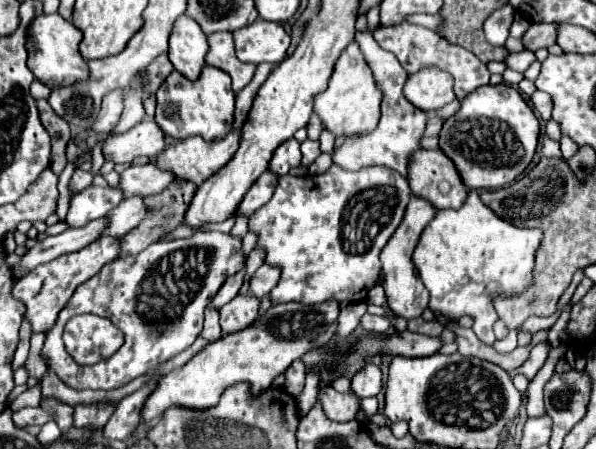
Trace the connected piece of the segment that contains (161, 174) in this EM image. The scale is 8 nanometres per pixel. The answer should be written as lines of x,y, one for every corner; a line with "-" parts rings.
148,163
142,167
132,165
126,171
122,171
118,187
124,193
124,199
130,199
134,195
144,199
148,195
156,195
164,191
164,187
168,187
170,183
172,183
172,175
168,171
160,171
156,169
154,163

